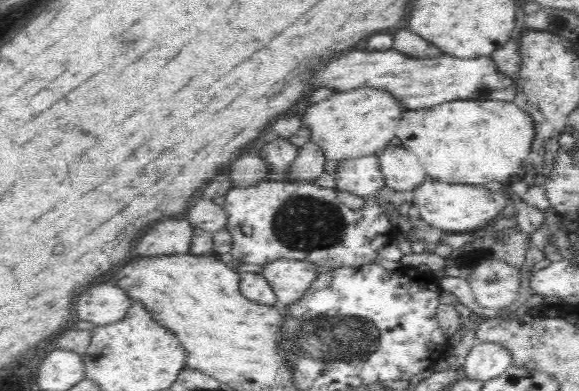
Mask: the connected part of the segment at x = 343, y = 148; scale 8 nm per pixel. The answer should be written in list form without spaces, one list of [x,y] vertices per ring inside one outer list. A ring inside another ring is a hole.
[[[360,86],[360,88],[346,90],[346,92],[336,92],[334,96],[326,98],[322,102],[316,102],[310,110],[306,110],[302,120],[310,125],[310,129],[312,129],[311,140],[320,143],[326,158],[339,161],[345,158],[379,154],[385,150],[388,144],[396,138],[394,128],[398,126],[398,122],[406,110],[408,108],[402,104],[398,95],[394,95],[394,92],[390,92],[386,88]]]

